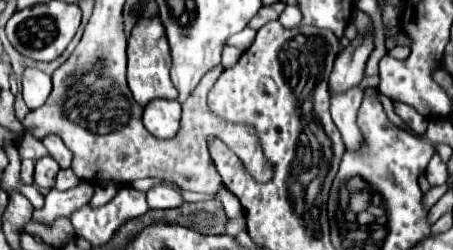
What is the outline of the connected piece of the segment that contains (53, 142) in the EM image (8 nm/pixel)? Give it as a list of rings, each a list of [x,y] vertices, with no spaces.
[[[48,135],[48,137],[42,139],[42,143],[44,143],[44,147],[48,149],[48,153],[58,161],[58,165],[60,165],[62,169],[68,169],[68,167],[72,165],[72,151],[60,141],[60,137]]]

